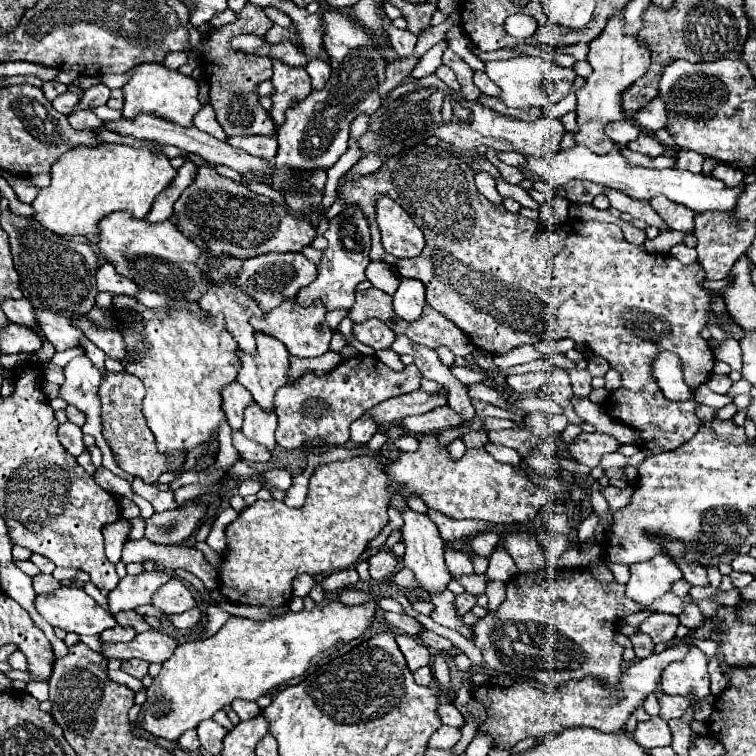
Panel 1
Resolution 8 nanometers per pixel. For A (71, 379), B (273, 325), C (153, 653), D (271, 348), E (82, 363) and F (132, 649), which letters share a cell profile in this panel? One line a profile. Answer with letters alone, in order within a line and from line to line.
A E
B
C F
D

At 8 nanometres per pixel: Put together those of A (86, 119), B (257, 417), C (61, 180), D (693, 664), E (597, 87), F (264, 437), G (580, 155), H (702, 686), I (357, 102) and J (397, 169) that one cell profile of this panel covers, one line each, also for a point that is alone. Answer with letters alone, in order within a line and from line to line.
A
B F
C
D H
E
G
I
J

